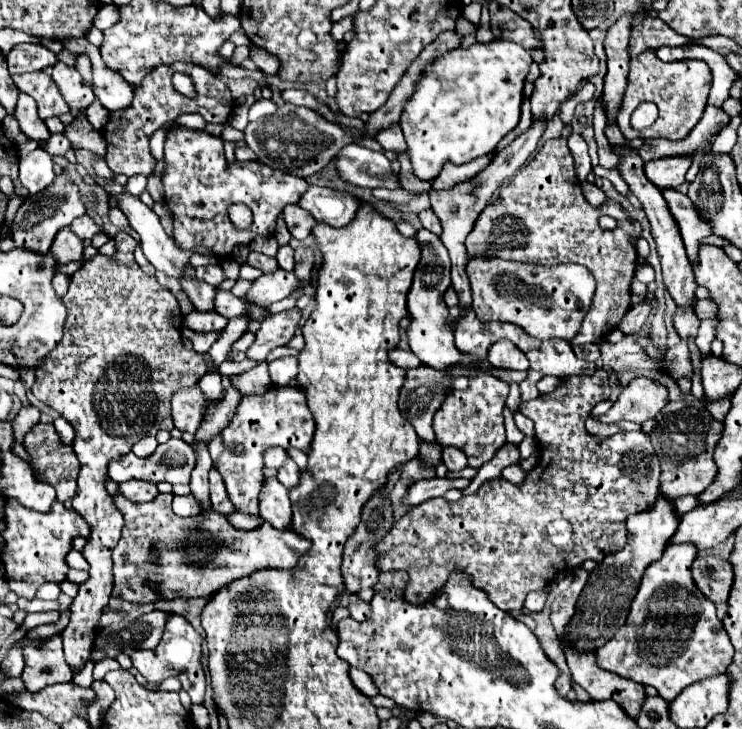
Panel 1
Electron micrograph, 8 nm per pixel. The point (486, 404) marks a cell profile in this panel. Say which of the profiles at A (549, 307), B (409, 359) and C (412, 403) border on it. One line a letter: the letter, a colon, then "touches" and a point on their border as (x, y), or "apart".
A: apart
B: apart
C: touches (433, 417)

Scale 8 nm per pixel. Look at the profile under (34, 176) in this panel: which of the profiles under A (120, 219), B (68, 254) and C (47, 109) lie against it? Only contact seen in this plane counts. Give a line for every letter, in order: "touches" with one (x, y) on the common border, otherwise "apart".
A: apart
B: apart
C: apart

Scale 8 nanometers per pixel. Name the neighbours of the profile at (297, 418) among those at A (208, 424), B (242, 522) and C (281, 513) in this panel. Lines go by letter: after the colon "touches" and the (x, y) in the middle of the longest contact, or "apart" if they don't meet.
A: touches (232, 416)
B: touches (246, 513)
C: touches (258, 496)

